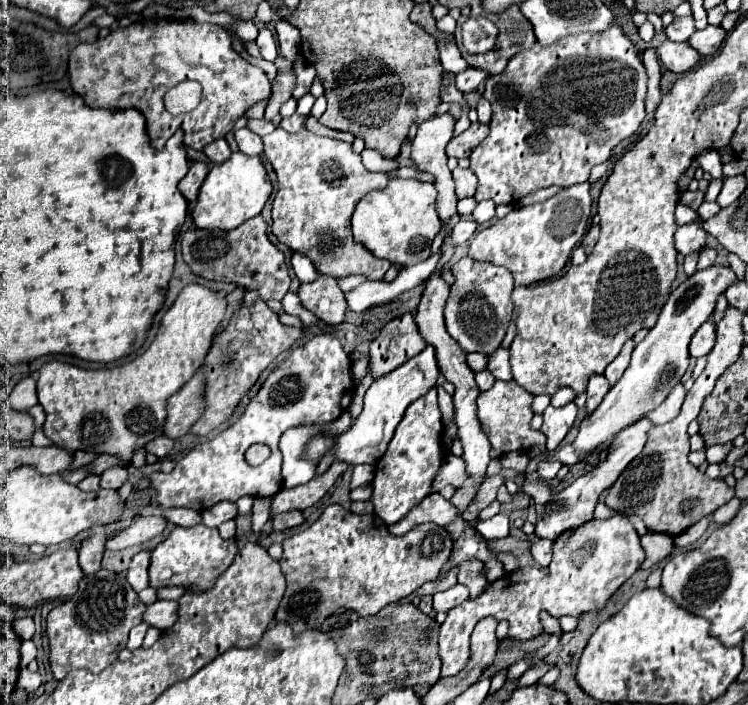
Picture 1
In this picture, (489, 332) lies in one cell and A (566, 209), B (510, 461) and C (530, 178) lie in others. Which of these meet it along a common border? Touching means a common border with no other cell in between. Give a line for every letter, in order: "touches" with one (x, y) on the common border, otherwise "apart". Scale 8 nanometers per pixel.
A: touches (495, 264)
B: apart
C: apart

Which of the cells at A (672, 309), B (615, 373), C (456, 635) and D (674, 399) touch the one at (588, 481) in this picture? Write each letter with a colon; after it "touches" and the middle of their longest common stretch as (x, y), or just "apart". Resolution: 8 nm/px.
A: touches (625, 427)
B: apart
C: touches (571, 528)
D: touches (649, 419)

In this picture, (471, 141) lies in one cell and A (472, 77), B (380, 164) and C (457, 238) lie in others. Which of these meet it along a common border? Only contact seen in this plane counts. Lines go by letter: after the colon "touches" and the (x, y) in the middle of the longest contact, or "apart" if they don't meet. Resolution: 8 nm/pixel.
A: apart
B: apart
C: apart

